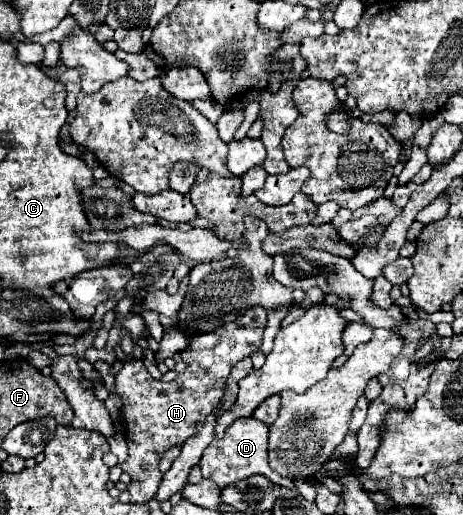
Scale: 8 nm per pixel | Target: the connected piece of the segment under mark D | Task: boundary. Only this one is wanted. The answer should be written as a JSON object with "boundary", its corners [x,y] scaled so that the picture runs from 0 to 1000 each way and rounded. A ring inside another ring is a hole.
{"boundary":[[[538,810],[538,814],[521,814],[521,817],[508,817],[490,837],[486,837],[486,849],[473,852],[473,856],[456,856],[451,868],[443,872],[438,887],[434,887],[434,915],[438,915],[438,926],[443,930],[456,930],[460,938],[469,938],[477,950],[490,946],[495,938],[512,938],[521,930],[533,930],[551,918],[564,918],[572,922],[581,934],[590,938],[603,938],[611,946],[644,957],[641,948],[633,932],[622,926],[598,922],[594,915],[585,915],[581,899],[577,899],[577,825]]]}

